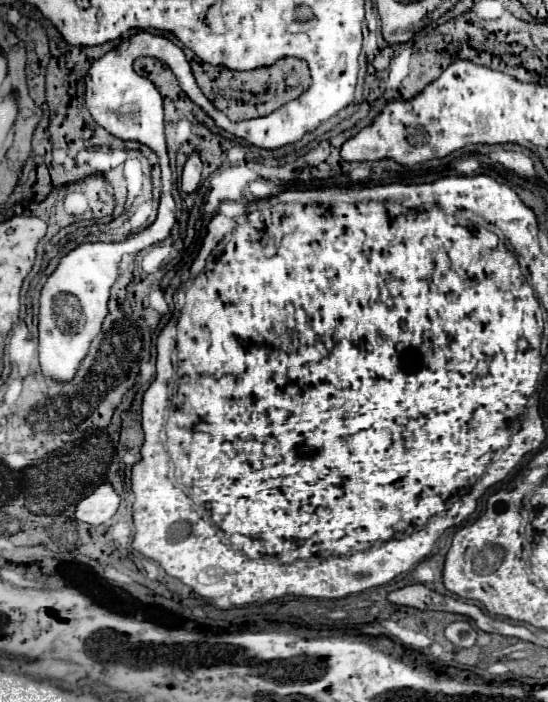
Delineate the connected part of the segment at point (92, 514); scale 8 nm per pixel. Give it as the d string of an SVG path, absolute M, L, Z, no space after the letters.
M100 484L90 496L76 504L76 520L92 526L108 522L120 506L120 496L112 484Z

